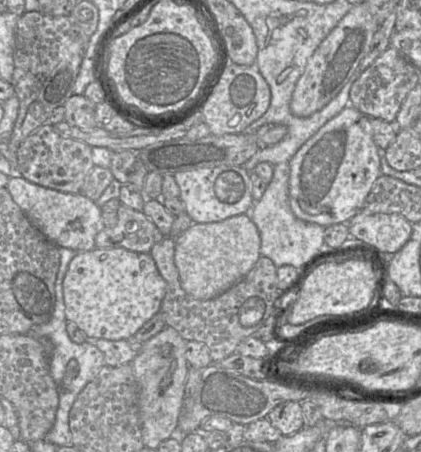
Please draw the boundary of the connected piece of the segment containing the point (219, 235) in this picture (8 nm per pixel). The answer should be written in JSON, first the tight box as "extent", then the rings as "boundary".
{"extent":[175,213,261,300],"boundary":[[[249,213],[231,216],[219,222],[192,223],[175,239],[175,266],[183,290],[197,300],[210,300],[229,290],[255,265],[260,254],[261,238]]]}

